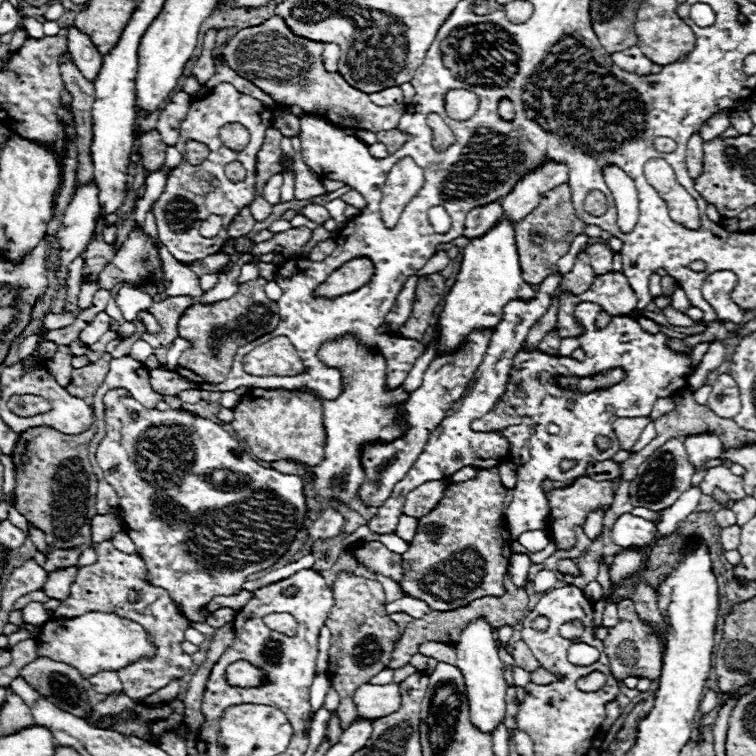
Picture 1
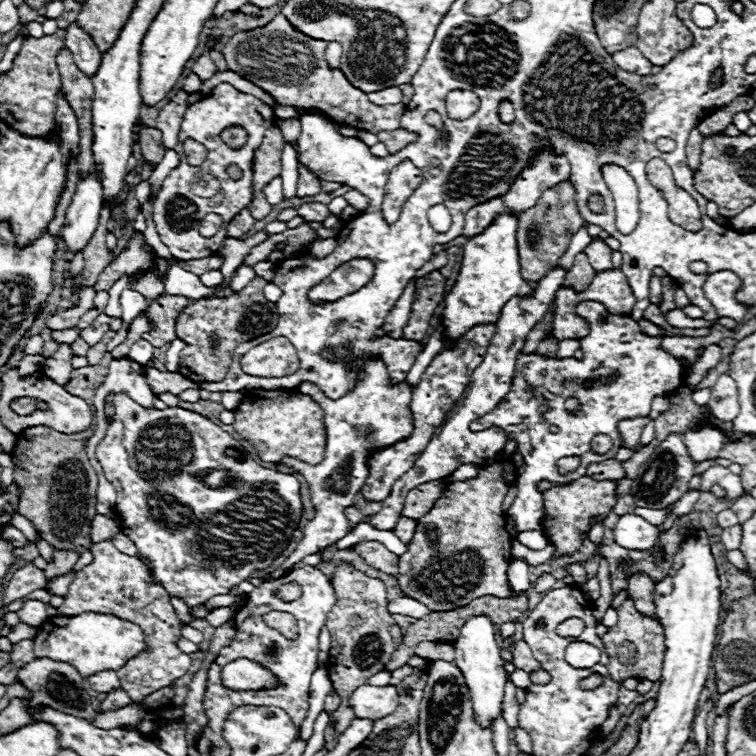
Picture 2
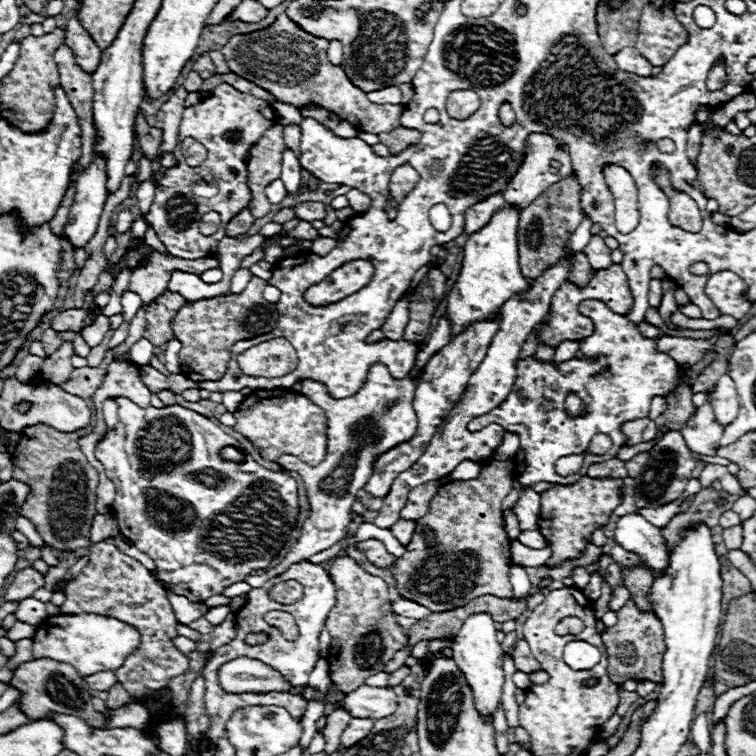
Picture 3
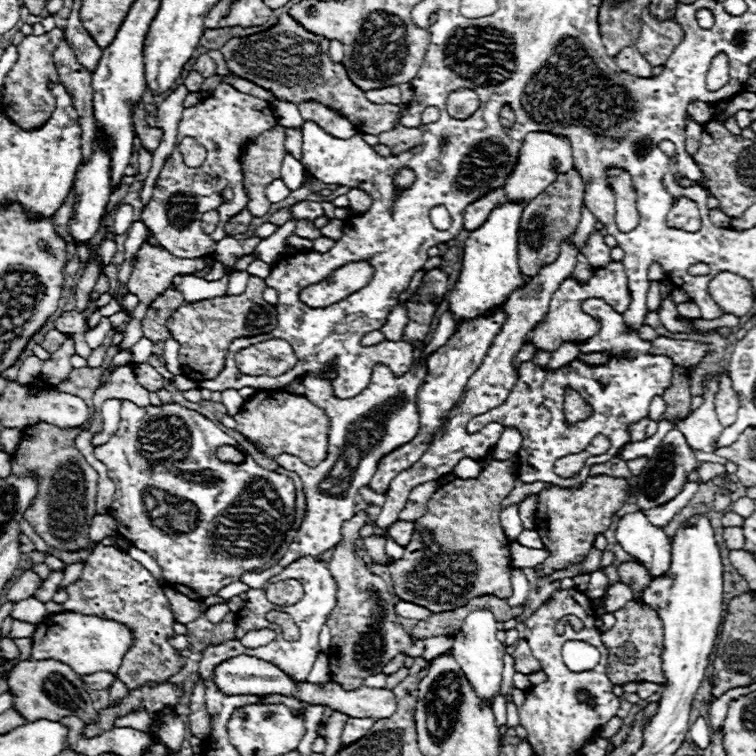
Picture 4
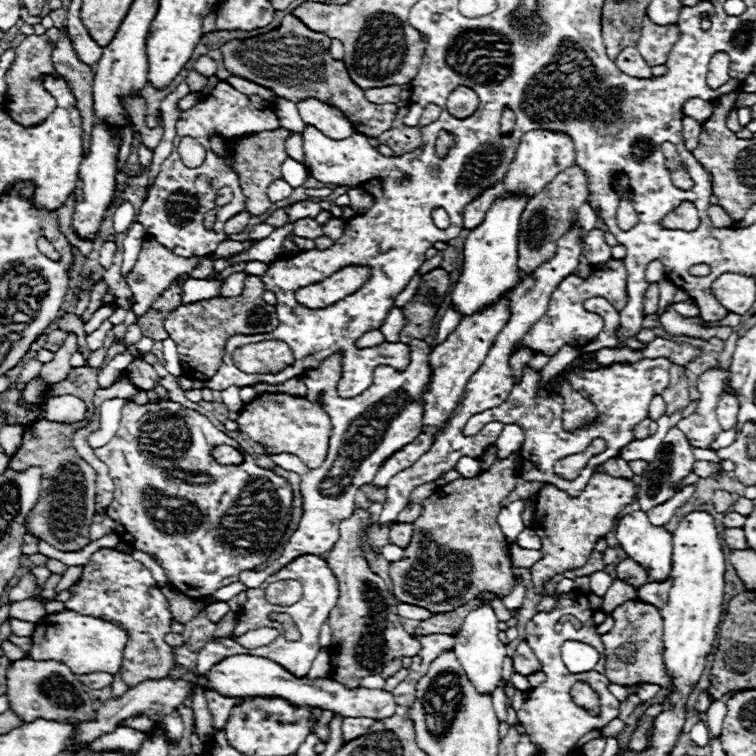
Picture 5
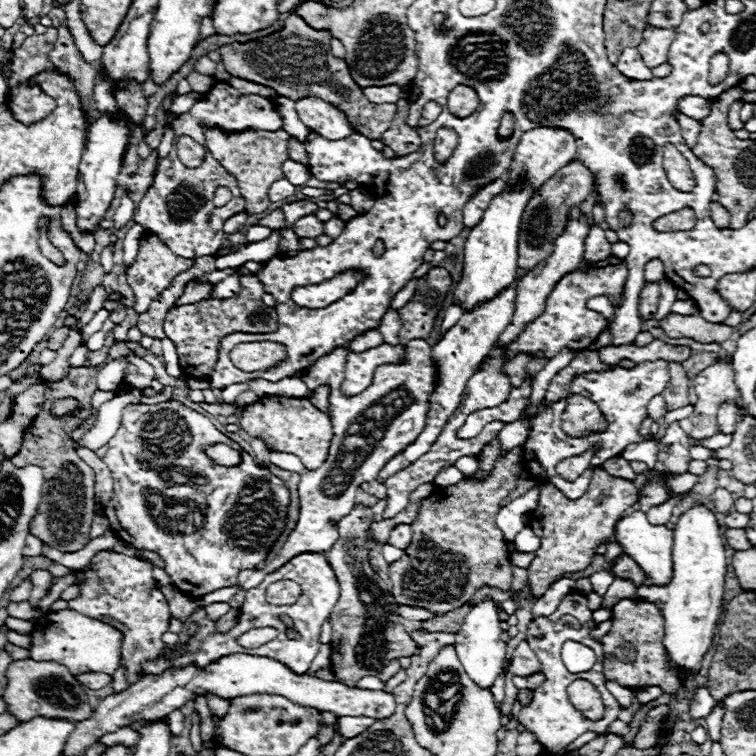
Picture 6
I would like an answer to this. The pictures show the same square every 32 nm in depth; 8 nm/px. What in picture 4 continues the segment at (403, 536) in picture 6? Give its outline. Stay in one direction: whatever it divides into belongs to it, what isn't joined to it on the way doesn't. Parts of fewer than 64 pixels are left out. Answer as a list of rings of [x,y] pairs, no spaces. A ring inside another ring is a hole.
[[[398,520],[396,524],[392,524],[392,526],[388,528],[388,532],[390,532],[390,536],[392,536],[400,546],[408,546],[408,542],[410,542],[410,538],[412,538],[412,534],[414,534],[414,522],[408,524],[408,522],[404,522],[404,520]]]

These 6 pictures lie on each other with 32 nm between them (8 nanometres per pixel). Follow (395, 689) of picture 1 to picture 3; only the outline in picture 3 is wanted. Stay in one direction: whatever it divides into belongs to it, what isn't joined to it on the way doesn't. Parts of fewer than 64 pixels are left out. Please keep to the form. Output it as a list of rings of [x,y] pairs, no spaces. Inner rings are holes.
[[[362,684],[348,696],[342,696],[332,686],[332,690],[328,692],[328,698],[332,702],[338,700],[340,702],[338,706],[344,706],[352,716],[368,716],[372,720],[390,716],[398,706],[394,688],[374,688],[374,686],[366,686],[366,684]]]

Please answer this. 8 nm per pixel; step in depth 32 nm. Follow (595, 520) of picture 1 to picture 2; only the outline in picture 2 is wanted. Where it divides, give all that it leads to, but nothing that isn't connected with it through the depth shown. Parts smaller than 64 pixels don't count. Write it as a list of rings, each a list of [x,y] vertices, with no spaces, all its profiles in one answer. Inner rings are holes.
[[[592,518],[590,520],[590,530],[588,530],[588,538],[592,542],[602,542],[602,536],[604,536],[604,526],[598,518]]]

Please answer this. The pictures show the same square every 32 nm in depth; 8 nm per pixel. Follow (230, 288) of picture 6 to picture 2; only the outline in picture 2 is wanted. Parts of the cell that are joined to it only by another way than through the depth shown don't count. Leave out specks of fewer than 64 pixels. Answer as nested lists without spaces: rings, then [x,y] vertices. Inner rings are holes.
[[[240,266],[238,272],[236,272],[236,276],[232,278],[232,288],[240,290],[240,288],[244,288],[254,278],[256,278],[256,272],[254,272],[252,266]]]

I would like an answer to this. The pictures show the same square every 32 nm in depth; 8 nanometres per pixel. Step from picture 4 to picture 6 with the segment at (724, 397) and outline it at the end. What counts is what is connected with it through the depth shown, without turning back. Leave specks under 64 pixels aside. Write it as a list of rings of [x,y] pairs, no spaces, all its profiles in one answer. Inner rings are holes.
[[[724,402],[718,408],[718,426],[722,432],[732,434],[734,426],[736,426],[736,414],[738,414],[738,406],[734,402]]]

